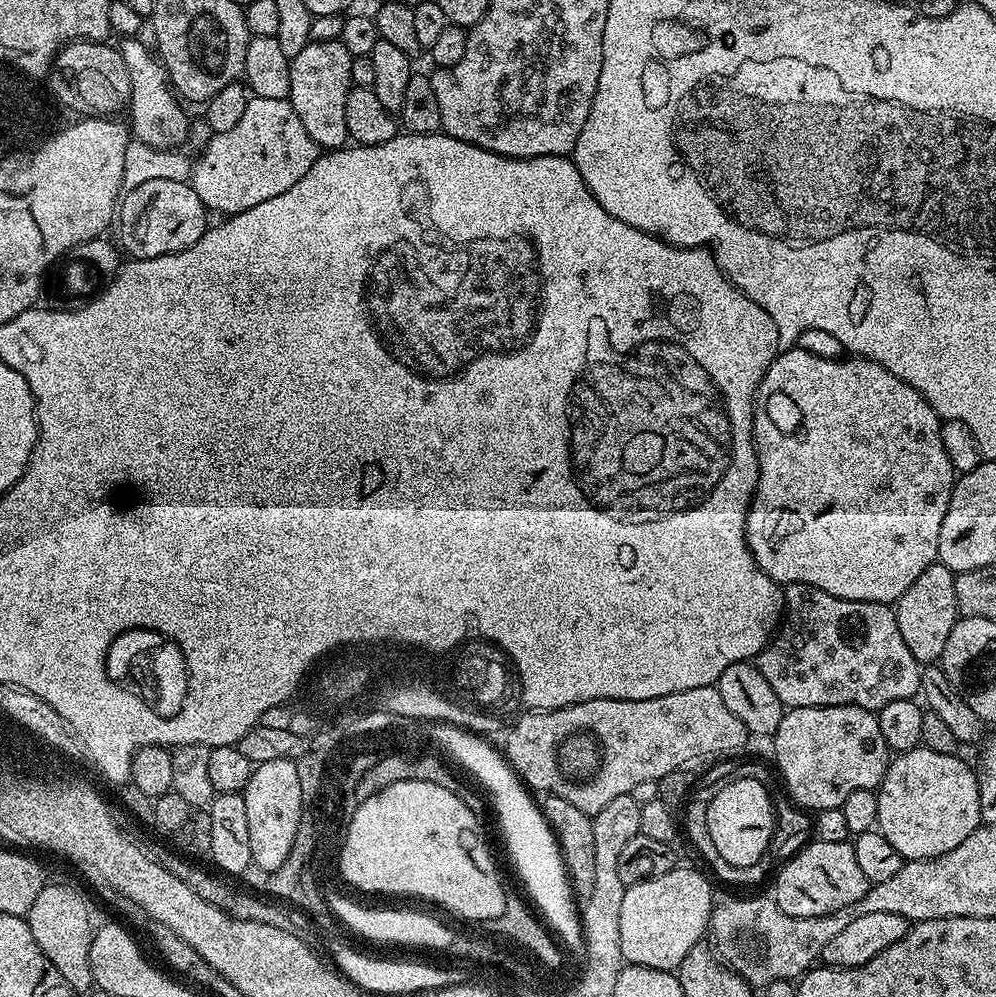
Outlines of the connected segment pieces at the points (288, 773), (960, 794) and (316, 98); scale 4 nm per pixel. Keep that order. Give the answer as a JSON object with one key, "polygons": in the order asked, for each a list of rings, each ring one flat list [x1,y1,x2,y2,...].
{"polygons":[[[275,760,255,765,242,795,250,825,252,863,257,869,260,867,262,873,269,874,286,862,303,818,304,802,296,761]],[[919,747,912,752,901,752,888,765,888,773,884,775,876,797,878,798,878,831,890,841,890,846,898,850,905,860,929,860,935,856,954,850,954,846,962,846,970,834,979,828,980,799,978,798,978,782,976,773,960,761,959,755,938,754,926,747]],[[323,40,309,42,290,60,290,94,288,101,294,106,306,134,314,138,317,149,335,150,349,143,346,130,346,94,352,84,350,66,352,55,342,41]]]}

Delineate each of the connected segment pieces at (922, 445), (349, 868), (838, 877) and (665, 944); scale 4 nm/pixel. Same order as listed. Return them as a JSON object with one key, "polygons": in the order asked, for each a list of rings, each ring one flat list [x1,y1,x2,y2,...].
{"polygons":[[[785,347,774,358,774,362,766,370,766,374,756,391,756,398,752,410,752,441,756,443,756,457,758,458,758,466,760,469,758,470,756,493,753,494,752,504,748,507,746,534,748,535,748,549,752,551,752,557,756,559,762,571,781,586,786,584,814,586,826,594,834,594,834,598,846,598,847,600,857,600,858,602,878,602,879,604,892,604,899,600,902,594,906,594,906,590,910,590,910,585,914,582,914,578,918,578,918,574,922,574,922,570,926,570,926,566,937,563,938,538,942,534,942,518,946,518,946,510,950,506,952,486,958,479,958,472,952,469,952,460,948,457,948,448,944,445,943,438,940,437,940,424,942,425,941,417,936,415,936,411,930,406,930,402,926,402,926,398,922,398,922,394,918,394,918,390,914,390,914,386,910,386,905,380,899,380,897,376,890,374,890,370,886,370,878,362,863,358,823,360,821,356,810,354,802,347]],[[411,780,410,782,388,782,385,783,385,788,379,792,379,790,373,791,370,798,366,798,364,802,357,808,355,812,352,813,349,824,346,824,346,834,344,844,341,846,341,858,342,858,342,873,347,873,349,876,349,881,356,884,364,884,364,888,396,888,396,892,420,892,420,896,432,896,432,900,440,900,440,904,448,904,448,908,456,908,456,912,464,912,465,922,477,922,482,916,496,916,496,912,500,912,500,908,504,908,504,896,500,896,500,883,498,883,498,878,502,874,501,869,496,869,496,864,492,861,492,852,488,849,488,844,484,841,484,836,480,833,480,828,482,830,481,821,471,813,466,802,460,799,457,793,446,790,442,786,434,786,434,782,418,782,417,780]],[[813,839,811,843,805,843,805,848,797,856,790,857,781,866,780,873,776,876,776,905,791,916,814,918,829,916,832,912,844,912,859,904,870,885,854,858,852,843,848,840,822,842,817,839]],[[677,866,671,868,662,878,650,878,646,882,627,885,622,898,622,914,618,918,620,949,628,964,646,966,654,970,672,972,679,969,680,963,690,954,690,950,705,939,710,928,714,899,712,900,713,881,695,872,692,868]]]}

